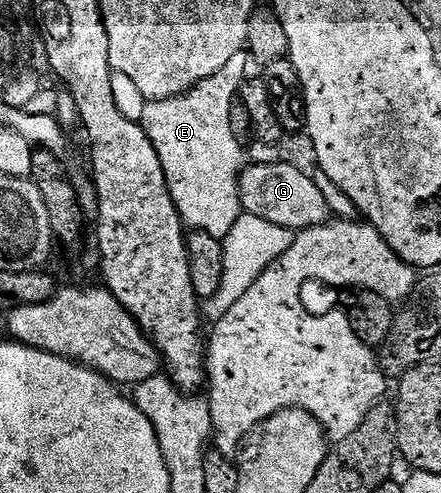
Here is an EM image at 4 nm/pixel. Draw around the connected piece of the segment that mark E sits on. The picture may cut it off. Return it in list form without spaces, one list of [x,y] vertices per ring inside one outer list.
[[[246,51],[233,54],[213,78],[205,78],[179,96],[147,102],[141,121],[149,142],[153,142],[153,150],[157,150],[157,158],[161,158],[169,194],[184,225],[220,241],[233,230],[233,222],[243,212],[239,175],[247,167],[249,157],[242,142],[235,137],[237,128],[231,107],[237,102],[240,86],[248,79],[247,64]]]

